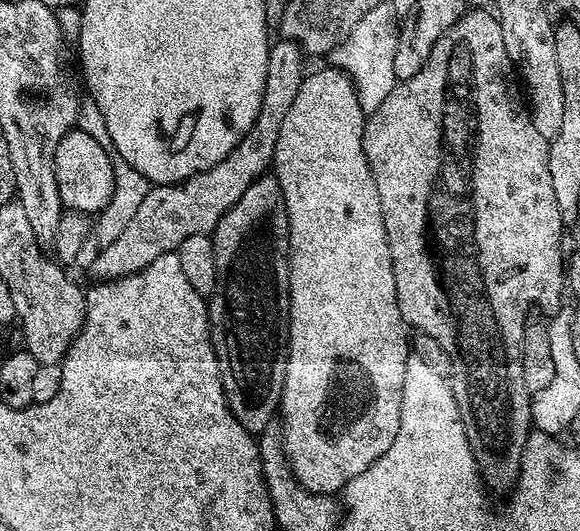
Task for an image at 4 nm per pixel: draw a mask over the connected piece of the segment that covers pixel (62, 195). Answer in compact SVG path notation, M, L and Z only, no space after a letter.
M77 127L62 137L55 151L55 179L58 182L60 204L73 213L99 215L110 203L114 189L112 157L105 144Z

